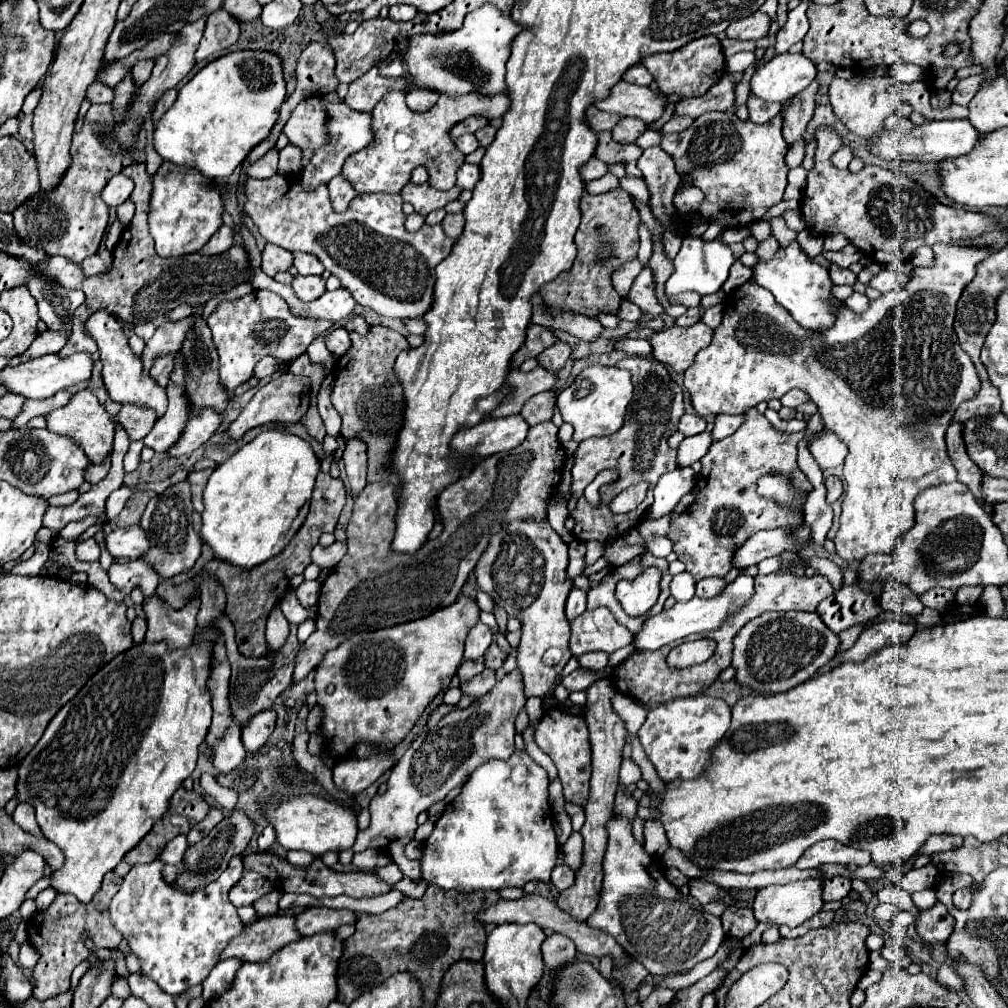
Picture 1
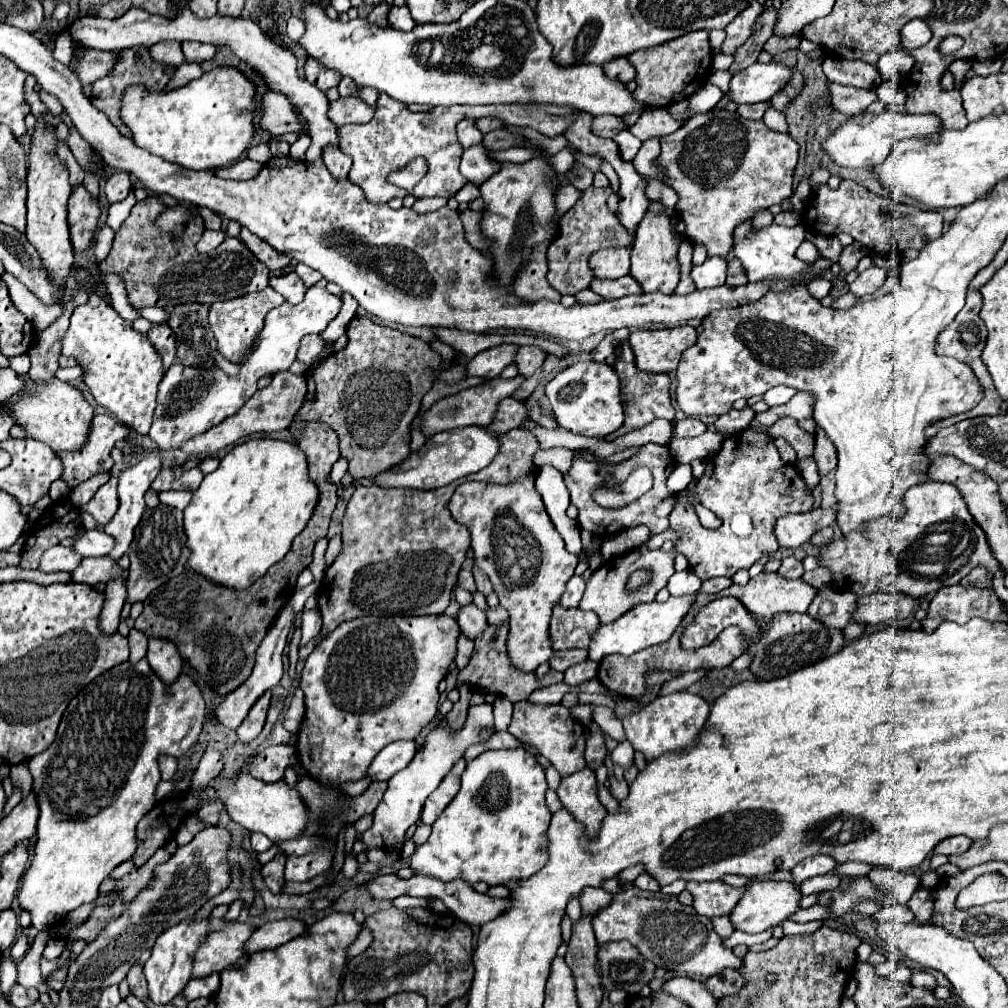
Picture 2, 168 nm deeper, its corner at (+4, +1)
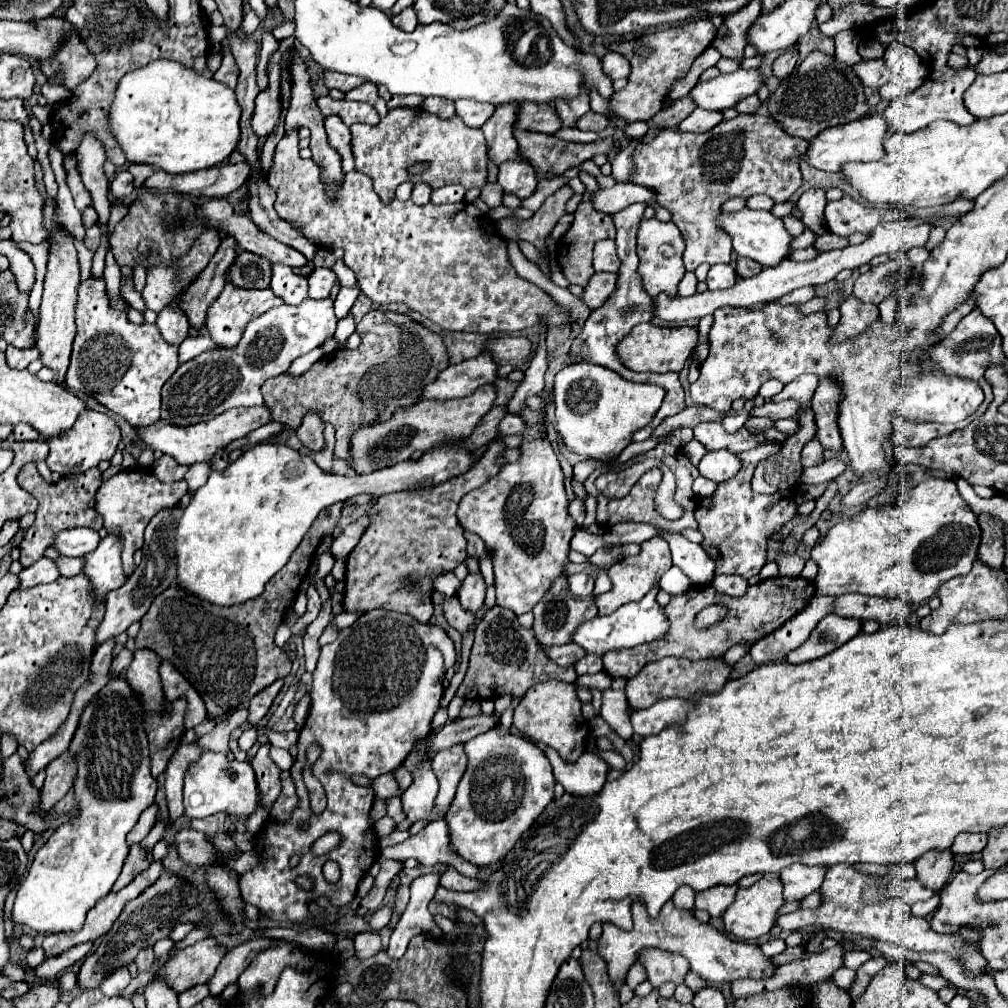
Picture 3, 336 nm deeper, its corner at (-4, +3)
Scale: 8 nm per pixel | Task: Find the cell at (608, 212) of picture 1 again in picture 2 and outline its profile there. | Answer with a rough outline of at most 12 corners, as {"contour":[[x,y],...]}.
{"contour":[[589,186],[559,220],[547,280],[559,294],[589,288],[595,250],[633,244]]}

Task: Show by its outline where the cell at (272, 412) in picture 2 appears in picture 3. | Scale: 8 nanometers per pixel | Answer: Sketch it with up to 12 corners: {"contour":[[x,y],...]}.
{"contour":[[235,408],[197,426],[139,430],[179,464],[215,452],[271,422],[269,408]]}

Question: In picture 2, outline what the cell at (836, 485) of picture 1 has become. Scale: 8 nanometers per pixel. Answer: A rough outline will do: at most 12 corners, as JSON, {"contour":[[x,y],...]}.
{"contour":[[815,432],[817,470],[825,476],[837,466],[837,450],[821,432]]}

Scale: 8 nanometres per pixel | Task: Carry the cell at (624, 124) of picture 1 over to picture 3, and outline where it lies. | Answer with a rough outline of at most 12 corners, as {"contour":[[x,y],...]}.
{"contour":[[589,112],[577,122],[579,130],[603,132],[607,116]]}

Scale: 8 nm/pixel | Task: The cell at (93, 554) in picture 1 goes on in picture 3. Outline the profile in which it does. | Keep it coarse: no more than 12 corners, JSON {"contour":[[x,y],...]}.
{"contour":[[43,556],[23,568],[21,586],[49,584],[59,578],[55,560]]}

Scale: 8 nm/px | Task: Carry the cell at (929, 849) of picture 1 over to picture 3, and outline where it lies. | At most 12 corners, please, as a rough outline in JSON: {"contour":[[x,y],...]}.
{"contour":[[963,832],[955,838],[953,854],[981,852],[987,834]]}

